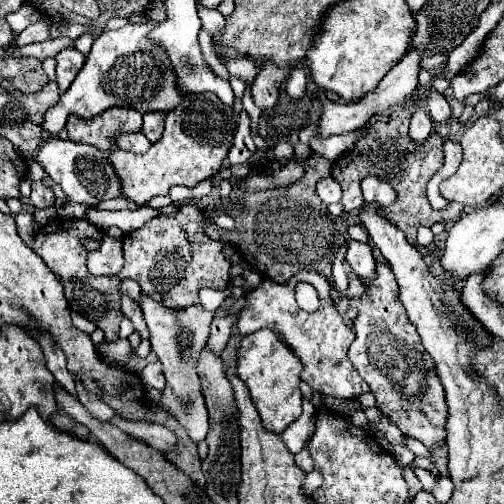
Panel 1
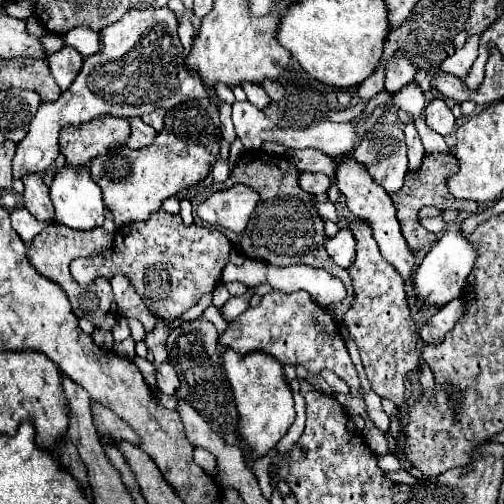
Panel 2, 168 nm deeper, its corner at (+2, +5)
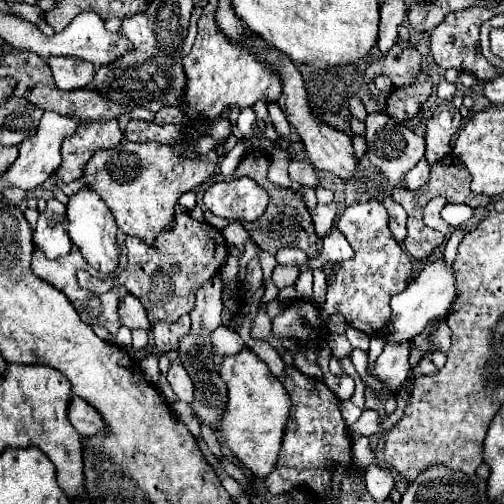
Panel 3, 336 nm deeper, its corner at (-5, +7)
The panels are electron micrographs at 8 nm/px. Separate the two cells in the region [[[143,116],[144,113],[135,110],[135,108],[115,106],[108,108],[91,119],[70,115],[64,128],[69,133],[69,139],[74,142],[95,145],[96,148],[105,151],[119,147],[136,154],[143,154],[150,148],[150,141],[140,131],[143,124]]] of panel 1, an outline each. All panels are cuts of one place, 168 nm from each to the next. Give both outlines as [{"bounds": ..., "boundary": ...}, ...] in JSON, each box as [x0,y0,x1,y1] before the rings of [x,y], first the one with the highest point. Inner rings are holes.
[{"bounds":[64,106,144,151],"boundary":[[[115,106],[91,119],[68,116],[64,128],[74,142],[95,145],[105,151],[116,147],[116,139],[123,132],[139,132],[144,113],[135,108]]]},{"bounds":[116,132,150,154],"boundary":[[[123,132],[117,136],[116,147],[127,149],[136,154],[143,154],[150,148],[150,141],[143,132]]]}]

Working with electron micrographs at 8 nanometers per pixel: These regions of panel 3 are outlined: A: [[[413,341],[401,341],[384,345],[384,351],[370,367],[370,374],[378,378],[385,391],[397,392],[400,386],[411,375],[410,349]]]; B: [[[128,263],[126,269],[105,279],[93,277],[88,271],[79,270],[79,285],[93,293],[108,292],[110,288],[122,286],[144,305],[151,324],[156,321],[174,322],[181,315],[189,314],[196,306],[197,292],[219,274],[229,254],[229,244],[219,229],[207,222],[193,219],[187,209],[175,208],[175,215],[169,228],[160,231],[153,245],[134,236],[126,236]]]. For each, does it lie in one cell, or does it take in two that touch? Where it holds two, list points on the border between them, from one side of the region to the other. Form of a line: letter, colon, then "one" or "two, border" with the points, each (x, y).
A: one
B: one

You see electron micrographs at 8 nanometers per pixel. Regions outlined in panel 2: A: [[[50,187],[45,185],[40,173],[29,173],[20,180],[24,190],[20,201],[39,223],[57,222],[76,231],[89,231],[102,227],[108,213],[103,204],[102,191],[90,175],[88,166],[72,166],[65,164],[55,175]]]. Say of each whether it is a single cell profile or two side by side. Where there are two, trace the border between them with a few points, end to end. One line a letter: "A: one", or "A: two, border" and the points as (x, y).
A: two, border (50, 187), (49, 195), (53, 205), (53, 218), (56, 221)

